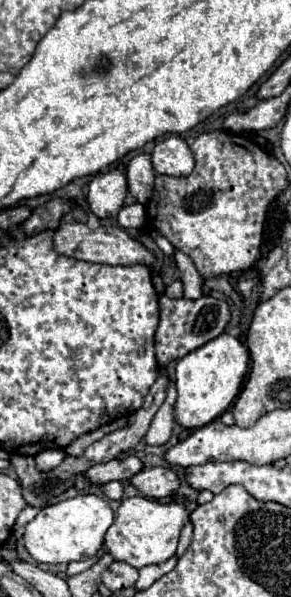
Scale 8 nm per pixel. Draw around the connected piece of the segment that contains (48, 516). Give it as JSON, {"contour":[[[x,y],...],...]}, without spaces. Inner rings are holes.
{"contour":[[[94,494],[74,496],[64,502],[46,506],[38,516],[26,526],[24,544],[30,556],[44,564],[62,564],[74,560],[92,558],[104,546],[104,534],[114,522],[114,512],[110,504]]]}

